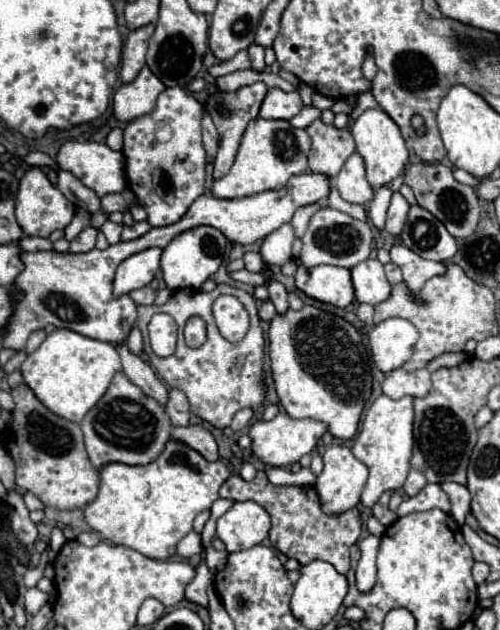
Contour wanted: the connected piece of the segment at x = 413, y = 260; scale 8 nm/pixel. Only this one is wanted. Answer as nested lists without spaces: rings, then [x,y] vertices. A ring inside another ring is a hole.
[[[395,245],[391,249],[391,261],[401,267],[403,279],[407,281],[407,285],[413,291],[419,291],[427,279],[447,273],[447,265],[445,263],[427,261],[427,259],[419,257],[417,253],[413,253],[411,249],[407,249],[405,245]]]

